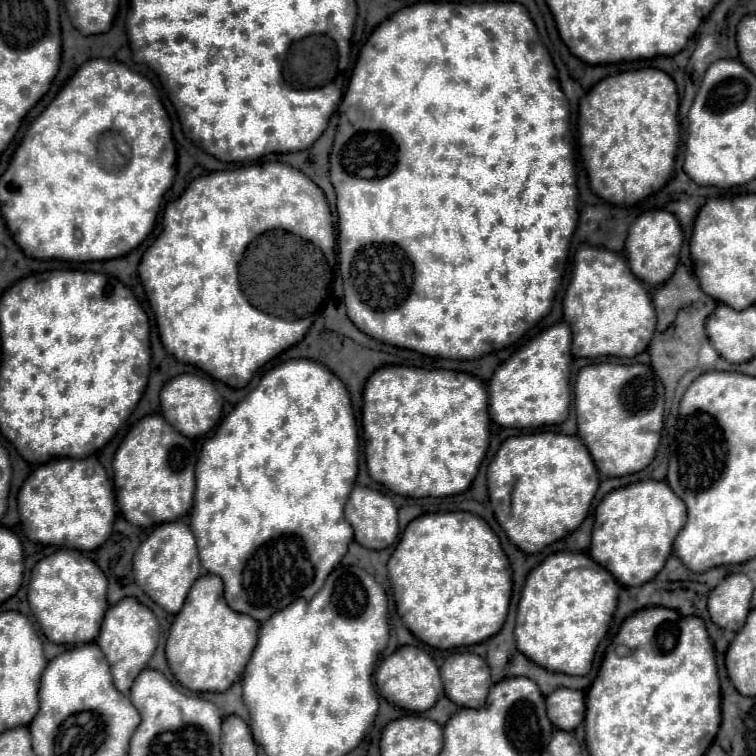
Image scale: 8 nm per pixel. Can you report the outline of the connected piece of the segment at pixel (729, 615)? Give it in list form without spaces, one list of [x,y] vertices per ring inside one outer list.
[[[729,574],[715,590],[709,594],[709,616],[725,630],[739,632],[751,610],[753,584],[745,574]]]

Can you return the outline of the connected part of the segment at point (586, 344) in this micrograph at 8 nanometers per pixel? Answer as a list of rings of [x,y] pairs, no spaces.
[[[581,246],[575,254],[573,280],[565,292],[563,308],[563,320],[571,326],[571,353],[576,358],[633,358],[647,350],[657,324],[649,292],[625,260],[593,246]]]

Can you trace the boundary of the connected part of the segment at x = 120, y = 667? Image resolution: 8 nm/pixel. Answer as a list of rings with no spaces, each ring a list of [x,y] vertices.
[[[123,598],[121,602],[117,602],[107,610],[101,634],[97,638],[97,646],[103,650],[113,672],[115,688],[121,694],[127,696],[137,674],[147,668],[147,662],[157,648],[157,640],[159,640],[159,622],[147,606],[137,602],[137,598]]]

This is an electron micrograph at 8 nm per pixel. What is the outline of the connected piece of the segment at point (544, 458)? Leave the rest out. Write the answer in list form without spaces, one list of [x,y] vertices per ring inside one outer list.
[[[537,432],[507,438],[487,468],[487,482],[499,526],[519,550],[535,554],[585,520],[599,488],[599,472],[579,436]]]

